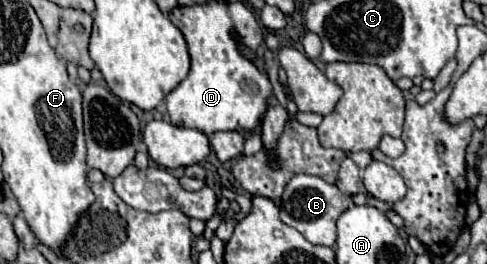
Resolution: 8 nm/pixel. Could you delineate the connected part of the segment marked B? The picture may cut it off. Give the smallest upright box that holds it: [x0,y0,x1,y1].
[281,173,349,245]

